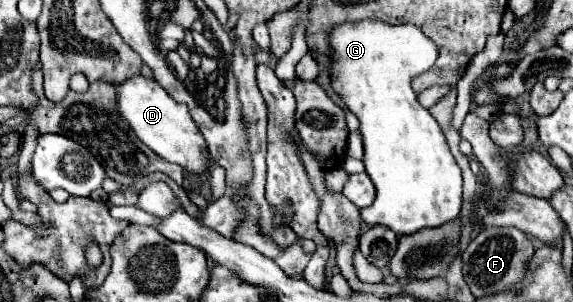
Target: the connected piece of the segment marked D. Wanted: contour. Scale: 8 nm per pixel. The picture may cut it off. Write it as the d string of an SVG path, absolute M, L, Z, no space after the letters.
M136 75L132 79L126 79L116 85L116 107L122 115L122 119L130 125L130 129L136 133L136 137L148 145L154 153L158 153L162 159L170 163L178 163L190 173L202 175L208 171L208 151L204 137L200 135L200 129L192 121L188 107L184 103L176 103L170 99L170 95L160 87L156 79L146 79L142 75Z

